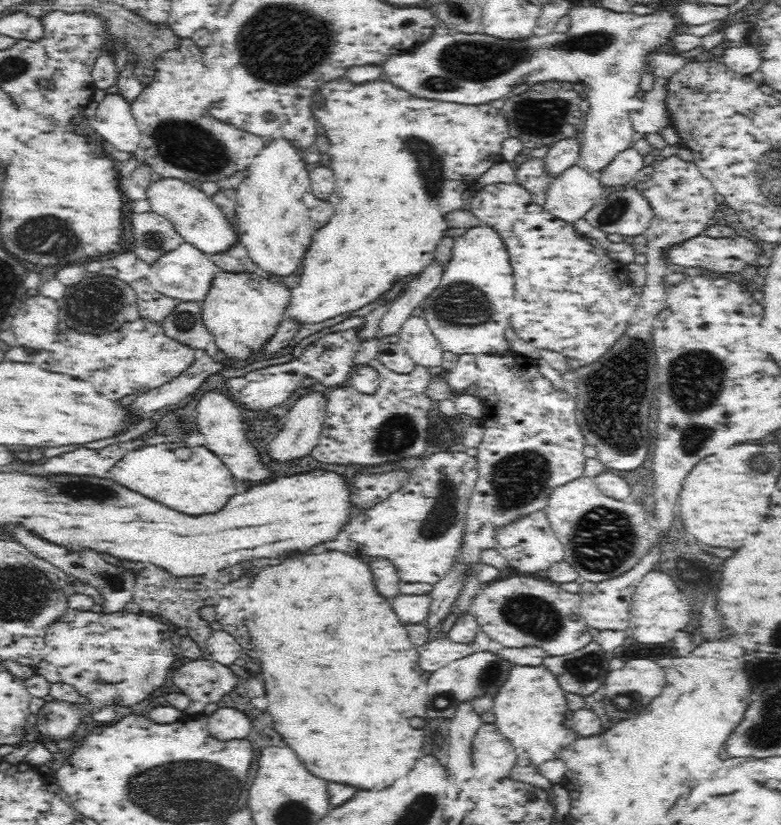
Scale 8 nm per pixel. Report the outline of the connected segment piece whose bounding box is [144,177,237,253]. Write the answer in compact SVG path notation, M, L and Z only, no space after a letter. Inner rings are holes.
M163 177L144 186L144 199L148 200L150 209L167 218L184 241L193 244L205 253L226 250L236 240L236 230L228 225L222 212L211 203L196 184L176 178Z

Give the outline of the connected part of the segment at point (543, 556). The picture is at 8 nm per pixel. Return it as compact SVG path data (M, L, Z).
M532 510L528 514L516 516L514 520L496 524L494 528L494 546L492 548L498 551L506 559L508 566L517 568L522 572L535 573L540 570L546 570L550 564L564 560L564 551L560 541L556 538L544 510Z

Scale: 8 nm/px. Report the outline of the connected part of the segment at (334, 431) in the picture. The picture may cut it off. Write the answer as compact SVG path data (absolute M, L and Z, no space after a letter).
M372 358L372 360L368 360L366 364L368 367L372 367L376 373L378 373L379 385L377 391L374 395L363 395L357 393L356 390L352 387L336 387L331 392L328 392L328 395L324 396L324 412L322 412L322 422L320 422L321 426L318 431L318 440L316 440L316 444L314 444L314 448L310 452L318 461L321 462L334 462L334 464L347 464L347 463L355 463L359 464L359 466L366 466L366 464L376 464L376 462L398 462L400 458L404 458L404 456L413 456L413 457L423 457L426 452L426 438L429 429L429 423L427 419L427 412L436 405L436 403L429 399L425 391L427 389L428 384L430 383L432 376L429 375L426 367L415 366L414 370L410 374L398 374L388 370L378 359Z

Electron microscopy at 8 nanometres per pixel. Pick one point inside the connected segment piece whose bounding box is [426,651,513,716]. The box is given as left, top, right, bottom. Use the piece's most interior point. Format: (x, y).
(479, 673)

